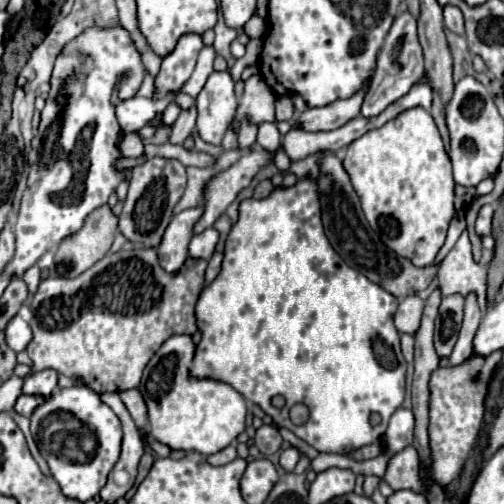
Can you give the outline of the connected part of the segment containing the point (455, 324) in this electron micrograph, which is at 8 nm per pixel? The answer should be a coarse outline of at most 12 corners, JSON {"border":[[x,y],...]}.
{"border":[[442,298],[434,348],[448,358],[458,340],[464,298]]}

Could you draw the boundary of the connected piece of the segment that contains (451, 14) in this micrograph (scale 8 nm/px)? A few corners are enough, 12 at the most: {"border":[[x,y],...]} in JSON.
{"border":[[444,6],[444,26],[464,36],[464,18],[456,6]]}

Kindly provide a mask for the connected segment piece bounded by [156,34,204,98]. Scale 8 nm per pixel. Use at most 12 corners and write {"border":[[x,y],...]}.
{"border":[[182,36],[162,58],[156,98],[182,88],[194,72],[202,38]]}

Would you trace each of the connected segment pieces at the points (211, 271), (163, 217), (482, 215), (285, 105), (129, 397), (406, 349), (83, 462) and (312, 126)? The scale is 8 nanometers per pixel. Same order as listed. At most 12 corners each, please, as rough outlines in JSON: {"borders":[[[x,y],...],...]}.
{"borders":[[[222,252],[210,258],[206,270],[206,284],[220,274]],[[178,160],[132,170],[118,228],[158,248],[186,188]],[[490,204],[480,208],[476,234],[490,234],[494,208]],[[290,96],[276,98],[276,118],[292,120],[294,106]],[[120,392],[124,406],[140,430],[146,430],[146,404],[140,392]],[[402,334],[406,362],[414,358],[414,336]],[[88,386],[56,388],[30,432],[62,494],[98,496],[122,426]],[[370,80],[350,98],[308,108],[296,126],[336,130],[358,116]]]}

